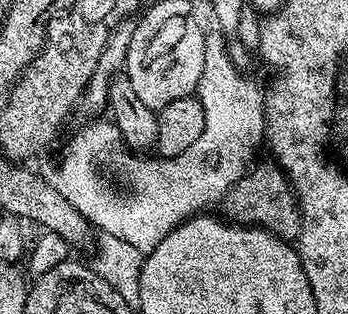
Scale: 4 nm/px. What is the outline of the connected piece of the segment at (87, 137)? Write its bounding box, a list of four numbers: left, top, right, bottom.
[43,30,265,253]

